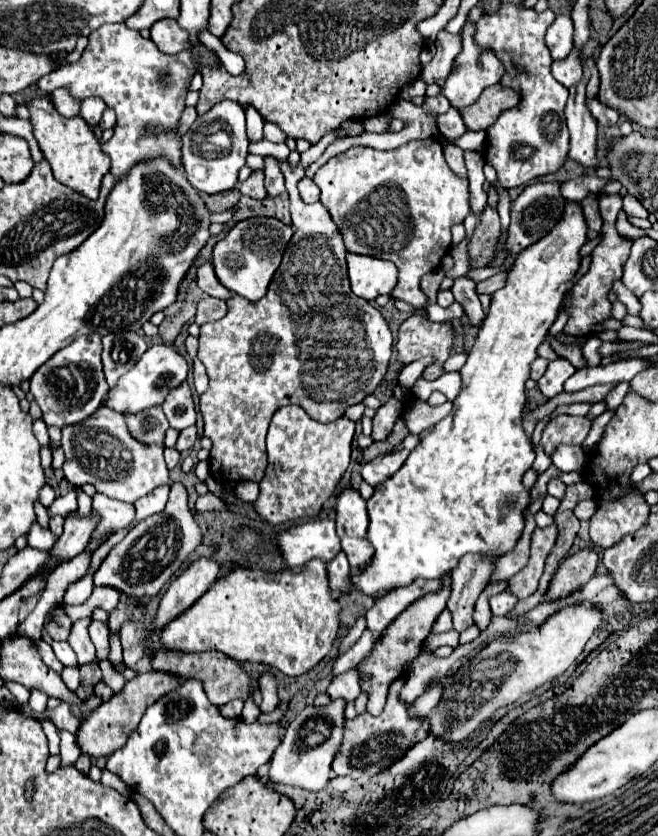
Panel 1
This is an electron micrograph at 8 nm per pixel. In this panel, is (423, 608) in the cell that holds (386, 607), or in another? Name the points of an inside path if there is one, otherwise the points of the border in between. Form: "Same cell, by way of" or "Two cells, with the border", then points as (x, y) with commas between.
Two cells, with the border (379, 636), (413, 602), (427, 594), (441, 590), (443, 579)

